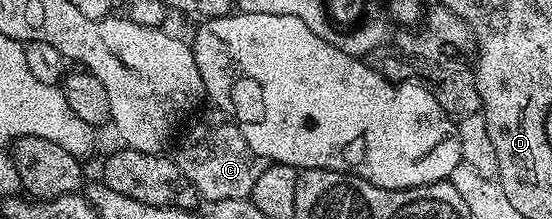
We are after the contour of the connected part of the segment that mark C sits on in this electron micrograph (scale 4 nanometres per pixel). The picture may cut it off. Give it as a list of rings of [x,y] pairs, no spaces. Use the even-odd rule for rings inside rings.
[[[216,106],[210,109],[210,112],[198,111],[188,121],[189,129],[180,133],[181,141],[179,136],[175,153],[179,170],[187,174],[187,182],[195,186],[202,201],[216,202],[231,198],[244,200],[252,197],[255,178],[263,174],[266,161],[253,153],[251,146],[247,146],[247,138],[243,138],[237,123],[223,109]]]

